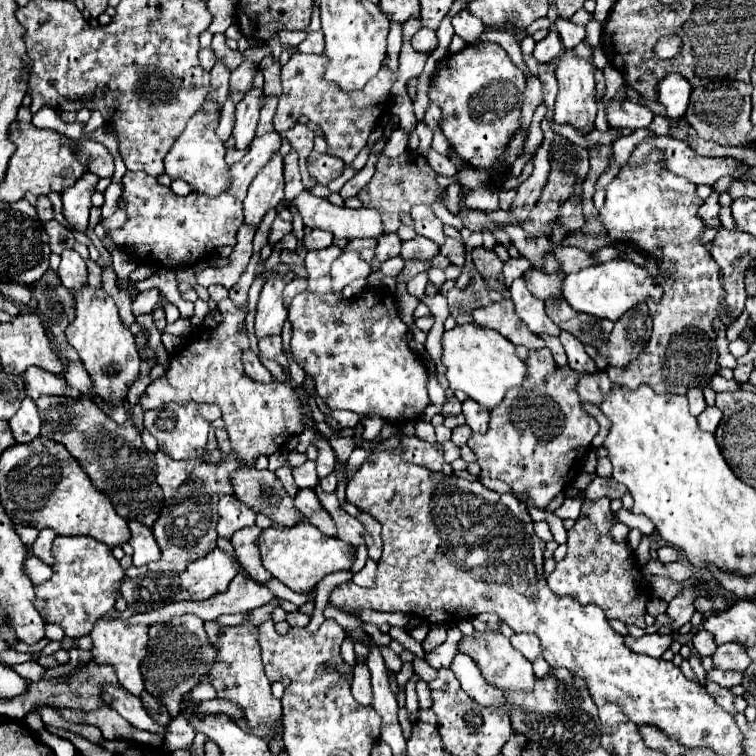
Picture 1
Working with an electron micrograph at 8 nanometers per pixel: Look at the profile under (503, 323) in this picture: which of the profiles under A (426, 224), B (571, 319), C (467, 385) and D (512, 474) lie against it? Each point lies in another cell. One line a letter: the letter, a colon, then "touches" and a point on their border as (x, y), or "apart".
A: apart
B: apart
C: touches (495, 331)
D: touches (537, 349)

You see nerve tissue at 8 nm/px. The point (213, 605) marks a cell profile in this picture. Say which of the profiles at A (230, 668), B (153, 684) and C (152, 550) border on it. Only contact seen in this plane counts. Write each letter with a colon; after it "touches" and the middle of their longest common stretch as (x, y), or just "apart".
A: touches (260, 606)
B: touches (179, 616)
C: apart

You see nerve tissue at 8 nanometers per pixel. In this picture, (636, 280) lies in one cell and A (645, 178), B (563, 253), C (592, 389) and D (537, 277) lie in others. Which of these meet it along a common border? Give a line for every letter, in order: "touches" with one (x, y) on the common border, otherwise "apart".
A: touches (662, 292)
B: touches (582, 269)
C: apart
D: touches (560, 287)

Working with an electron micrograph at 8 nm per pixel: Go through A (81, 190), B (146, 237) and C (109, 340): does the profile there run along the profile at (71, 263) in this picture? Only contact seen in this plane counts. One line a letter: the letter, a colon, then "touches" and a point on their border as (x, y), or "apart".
A: apart
B: apart
C: touches (79, 288)

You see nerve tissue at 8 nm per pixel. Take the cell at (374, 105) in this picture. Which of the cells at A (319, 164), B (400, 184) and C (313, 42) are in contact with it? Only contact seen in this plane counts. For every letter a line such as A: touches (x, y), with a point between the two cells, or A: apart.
A: touches (337, 157)
B: apart
C: touches (309, 53)

